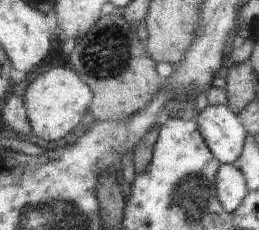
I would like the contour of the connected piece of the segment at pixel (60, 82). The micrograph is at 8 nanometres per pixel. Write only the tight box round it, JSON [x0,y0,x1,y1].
[22,66,93,140]

